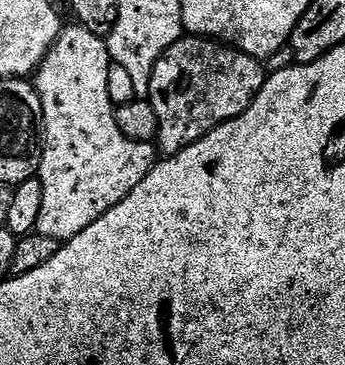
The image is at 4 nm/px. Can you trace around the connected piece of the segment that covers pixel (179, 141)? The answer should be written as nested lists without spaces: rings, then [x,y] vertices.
[[[186,34],[155,65],[151,73],[151,89],[148,101],[155,109],[155,117],[159,117],[159,133],[155,140],[162,156],[178,155],[195,141],[207,137],[219,125],[237,119],[255,101],[255,97],[263,89],[267,78],[266,64],[260,59],[243,53],[228,43],[218,43],[215,39],[203,39],[199,35]]]

